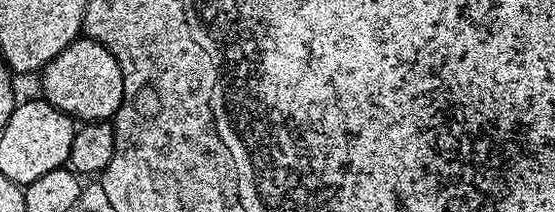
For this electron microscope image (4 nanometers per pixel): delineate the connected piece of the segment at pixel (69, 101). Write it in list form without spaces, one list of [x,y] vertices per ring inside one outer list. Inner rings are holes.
[[[78,38],[66,46],[66,50],[62,50],[62,54],[55,56],[42,70],[43,76],[43,99],[80,122],[111,121],[124,97],[122,70],[114,54],[87,38]]]

